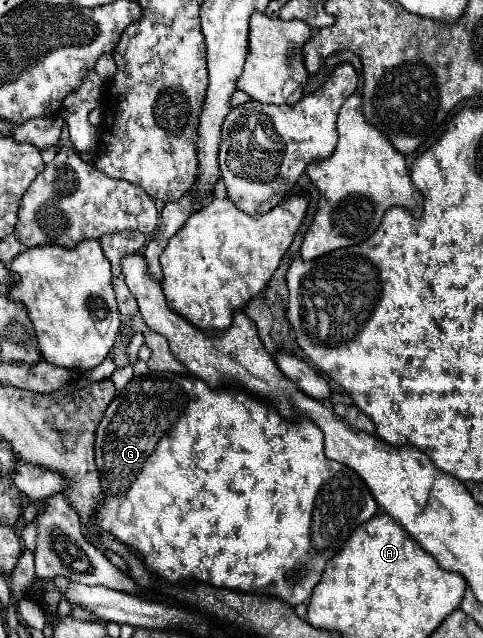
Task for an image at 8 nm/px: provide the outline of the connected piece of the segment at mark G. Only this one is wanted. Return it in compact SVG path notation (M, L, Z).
M168 374L162 380L150 378L134 378L126 390L122 390L104 412L98 428L96 428L96 468L100 472L100 488L102 488L102 506L96 510L94 524L110 532L130 550L140 554L144 566L172 582L204 582L212 584L214 588L228 588L236 592L252 592L252 594L266 594L284 600L288 606L296 606L300 602L308 602L312 596L312 588L320 582L320 576L326 568L328 558L332 558L352 534L352 530L366 520L370 520L378 512L378 504L372 498L364 480L352 472L348 466L340 462L332 462L324 456L324 438L320 428L312 424L308 418L298 418L296 422L284 420L268 402L260 402L258 398L250 396L242 388L224 386L220 390L208 388L202 380L194 380L190 376L174 376Z

